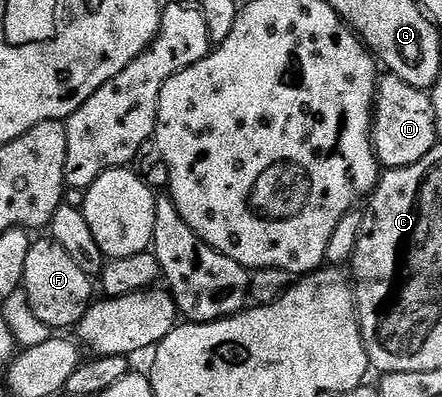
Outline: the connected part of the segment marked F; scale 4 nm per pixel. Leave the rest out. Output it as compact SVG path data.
M43 236L39 242L38 239L31 241L28 261L24 264L22 289L26 291L28 304L32 304L32 312L36 312L44 324L58 332L65 331L62 330L65 326L77 327L95 297L90 282L91 275L77 266L76 260L72 260L72 256L68 256L68 252L64 252L64 248L60 248L60 244L53 238Z

